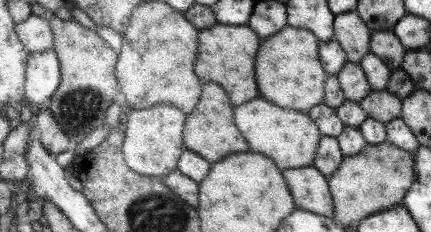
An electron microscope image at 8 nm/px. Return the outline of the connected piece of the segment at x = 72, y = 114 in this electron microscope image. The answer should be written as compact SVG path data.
M54 17L51 23L56 37L55 51L61 63L62 79L58 91L50 100L49 108L61 128L73 139L74 143L84 141L88 133L104 125L106 109L110 109L116 97L114 61L116 51L102 39L101 35L76 21Z

